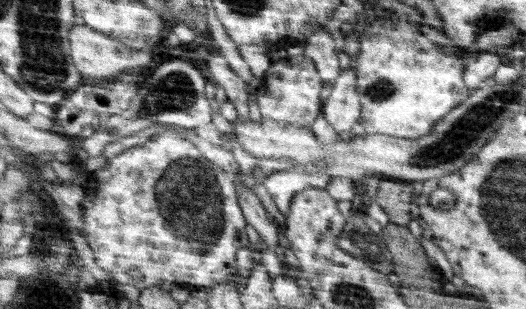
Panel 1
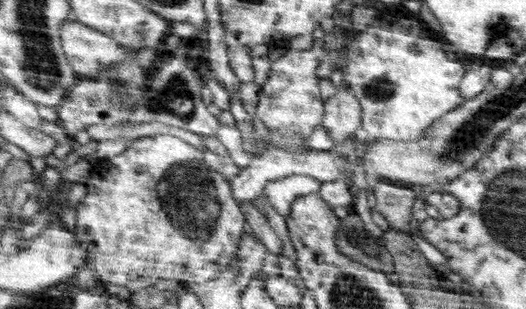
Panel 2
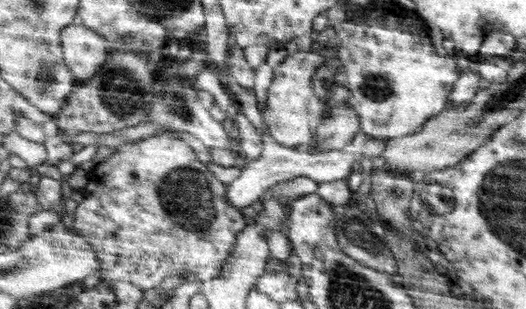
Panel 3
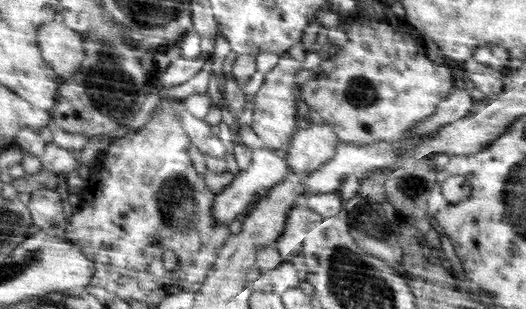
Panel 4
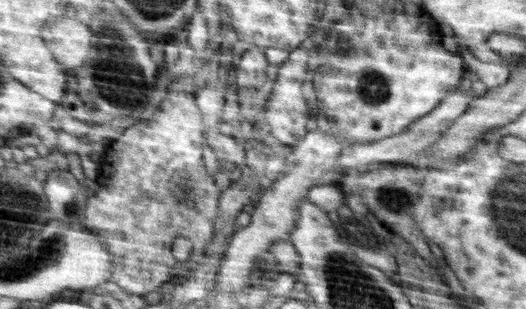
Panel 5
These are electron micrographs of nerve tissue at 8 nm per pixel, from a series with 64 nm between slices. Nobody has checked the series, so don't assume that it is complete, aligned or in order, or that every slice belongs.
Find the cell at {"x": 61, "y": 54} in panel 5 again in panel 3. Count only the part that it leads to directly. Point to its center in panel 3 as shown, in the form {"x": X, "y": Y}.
{"x": 86, "y": 52}

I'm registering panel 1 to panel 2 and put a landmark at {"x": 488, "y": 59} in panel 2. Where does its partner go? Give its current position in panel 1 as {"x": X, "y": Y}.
{"x": 485, "y": 53}

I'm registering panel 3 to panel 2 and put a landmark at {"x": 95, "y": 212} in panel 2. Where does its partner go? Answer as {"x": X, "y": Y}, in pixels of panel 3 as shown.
{"x": 93, "y": 216}

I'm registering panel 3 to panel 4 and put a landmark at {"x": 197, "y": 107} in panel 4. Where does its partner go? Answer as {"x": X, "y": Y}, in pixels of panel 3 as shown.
{"x": 207, "y": 104}

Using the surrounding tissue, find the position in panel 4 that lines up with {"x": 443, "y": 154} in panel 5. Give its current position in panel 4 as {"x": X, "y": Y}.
{"x": 464, "y": 141}

